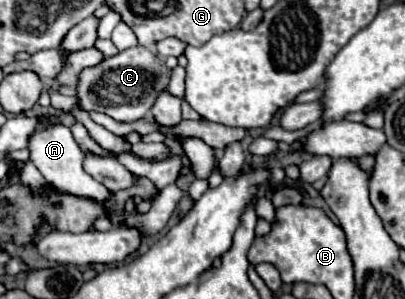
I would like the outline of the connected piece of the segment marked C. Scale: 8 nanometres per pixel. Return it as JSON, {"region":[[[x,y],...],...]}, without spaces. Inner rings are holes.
{"region":[[[134,46],[118,52],[96,64],[94,68],[84,68],[82,76],[76,84],[76,106],[84,112],[102,112],[118,122],[136,122],[146,112],[150,112],[150,104],[154,104],[154,96],[168,88],[170,84],[170,68],[144,46]]]}

